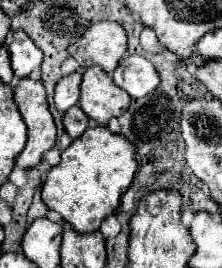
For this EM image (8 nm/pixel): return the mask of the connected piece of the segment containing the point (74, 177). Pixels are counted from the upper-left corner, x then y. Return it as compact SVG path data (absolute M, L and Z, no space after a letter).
M73 106L65 112L63 116L63 126L69 132L73 140L73 144L61 154L61 162L47 174L47 180L43 184L43 200L47 204L47 208L59 212L63 216L63 220L67 220L77 232L95 232L99 230L99 224L103 222L103 218L111 216L117 212L119 208L119 200L125 194L125 190L131 186L135 172L137 172L137 160L135 154L137 150L133 148L133 144L129 144L129 140L125 140L121 134L113 134L107 126L89 126L89 118L81 112L79 106Z

